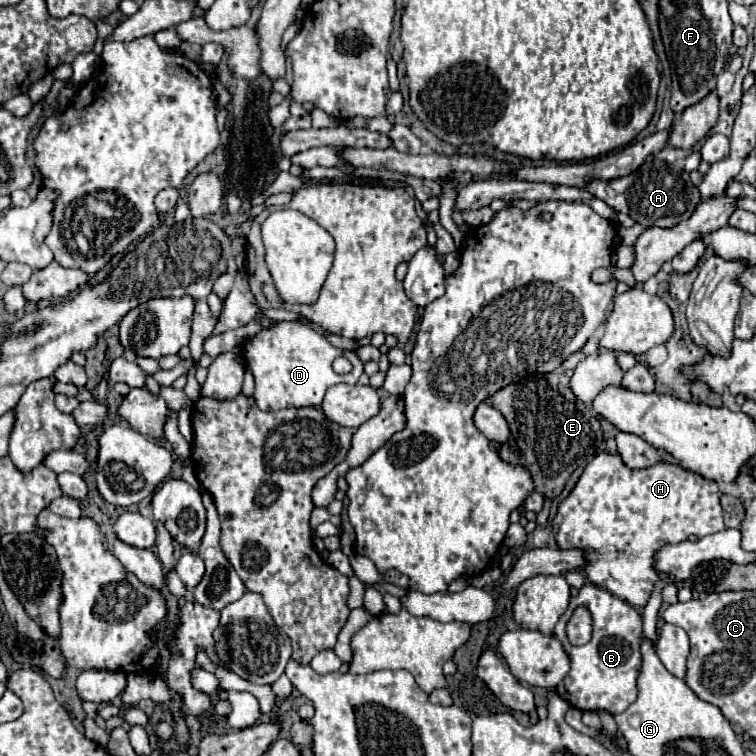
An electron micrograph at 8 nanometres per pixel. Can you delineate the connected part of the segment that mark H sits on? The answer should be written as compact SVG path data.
M601 452L587 464L573 492L561 502L557 516L553 520L553 534L559 548L589 548L593 552L593 562L585 566L587 578L613 592L617 598L643 608L647 604L653 584L657 582L657 572L651 568L651 556L663 544L673 544L687 540L691 534L705 538L725 528L723 512L719 504L717 482L693 474L681 466L661 462L645 470L629 470L619 456Z

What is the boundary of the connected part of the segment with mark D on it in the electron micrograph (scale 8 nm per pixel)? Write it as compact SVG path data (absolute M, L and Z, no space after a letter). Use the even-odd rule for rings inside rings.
M277 322L269 328L259 330L253 338L243 342L245 368L255 378L255 402L261 410L281 410L281 408L305 408L321 406L323 396L329 386L339 382L355 384L363 374L363 362L355 352L345 352L335 348L325 336L309 326L297 322ZM337 356L349 356L353 372L339 376L333 372L331 362Z

